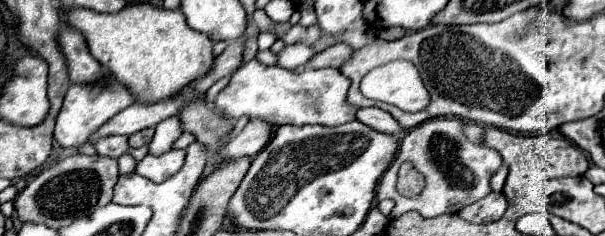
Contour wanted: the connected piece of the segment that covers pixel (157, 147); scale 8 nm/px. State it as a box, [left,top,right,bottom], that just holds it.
[149,116,183,156]

